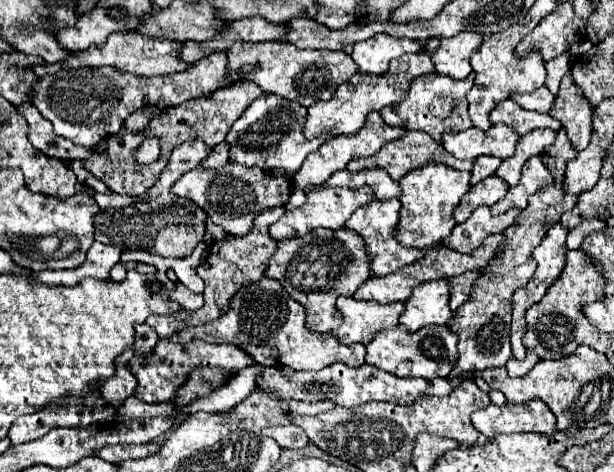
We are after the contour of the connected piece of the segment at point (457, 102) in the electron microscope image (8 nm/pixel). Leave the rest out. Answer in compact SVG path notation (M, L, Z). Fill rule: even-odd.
M437 72L419 76L409 84L407 98L399 104L385 106L381 110L381 118L385 118L385 124L389 126L399 126L405 130L423 130L429 136L433 136L437 144L441 144L441 136L445 132L463 132L471 126L465 94L473 86L473 80L475 80L473 74L469 74L469 78L465 80L455 80Z

